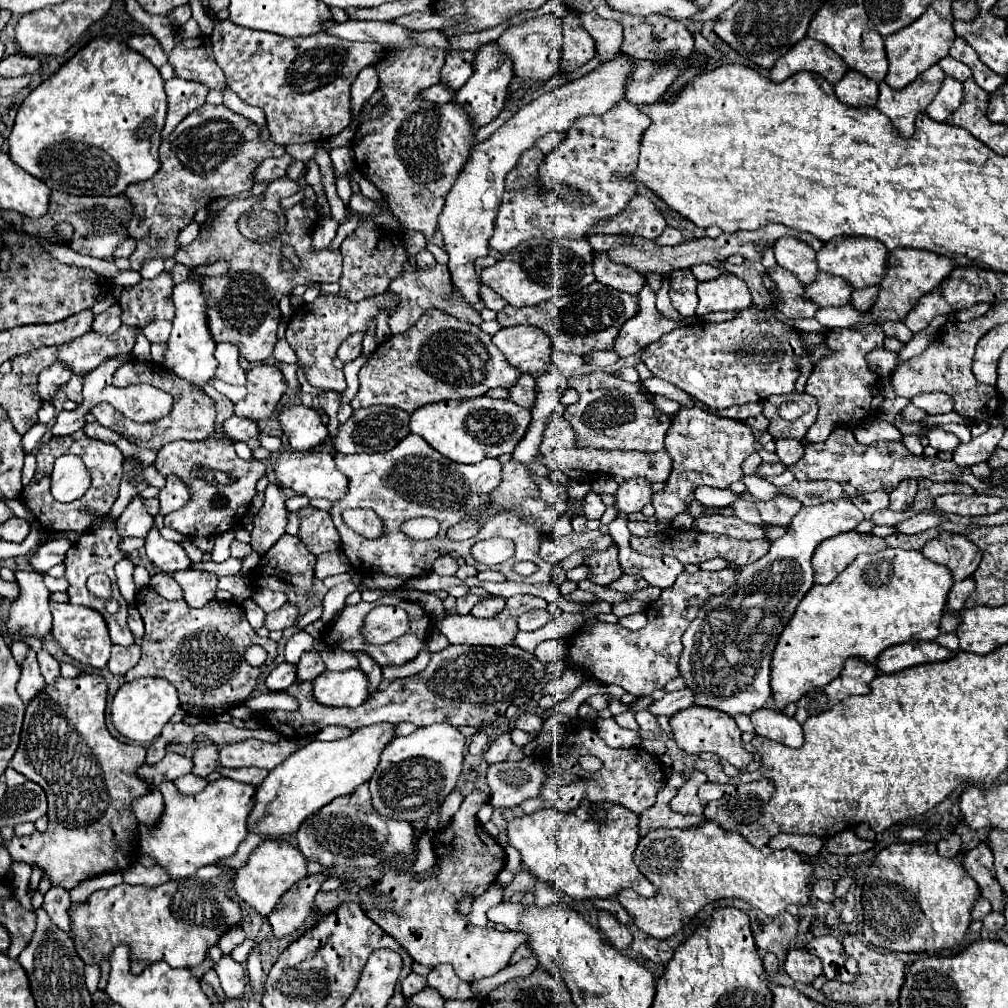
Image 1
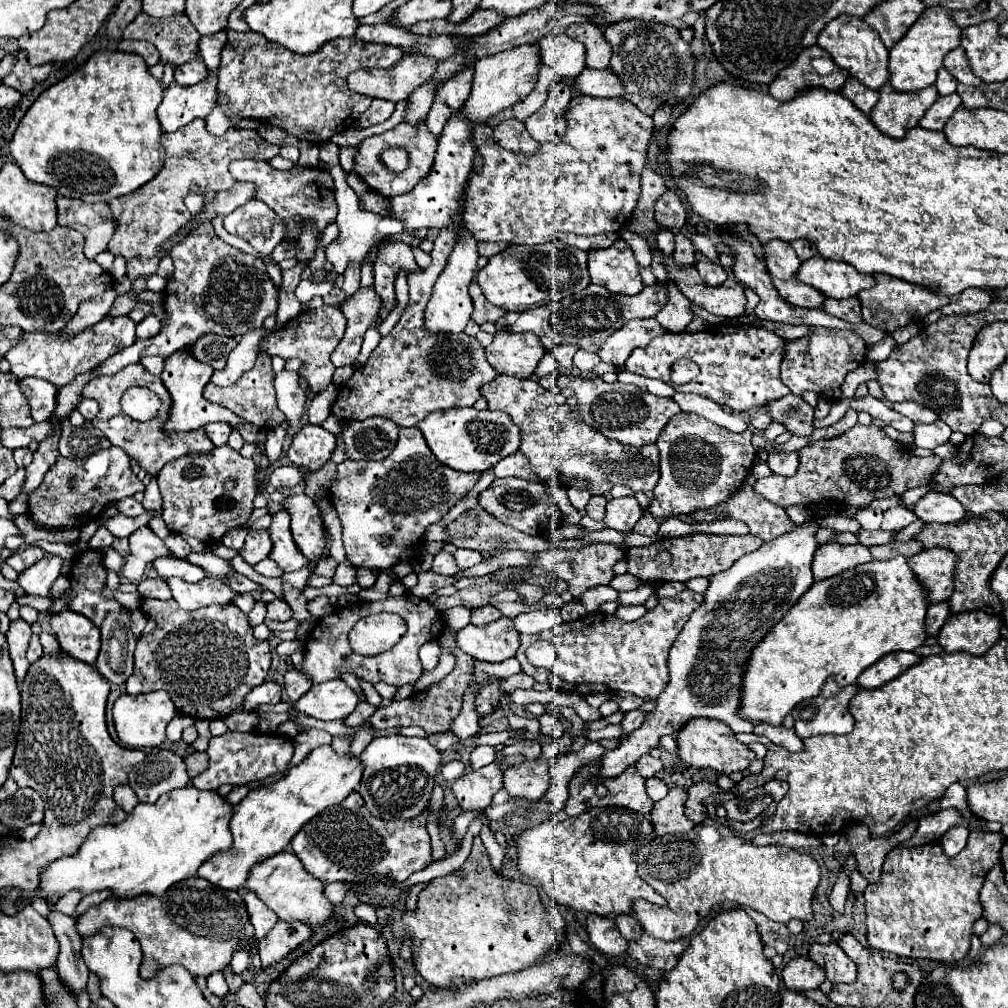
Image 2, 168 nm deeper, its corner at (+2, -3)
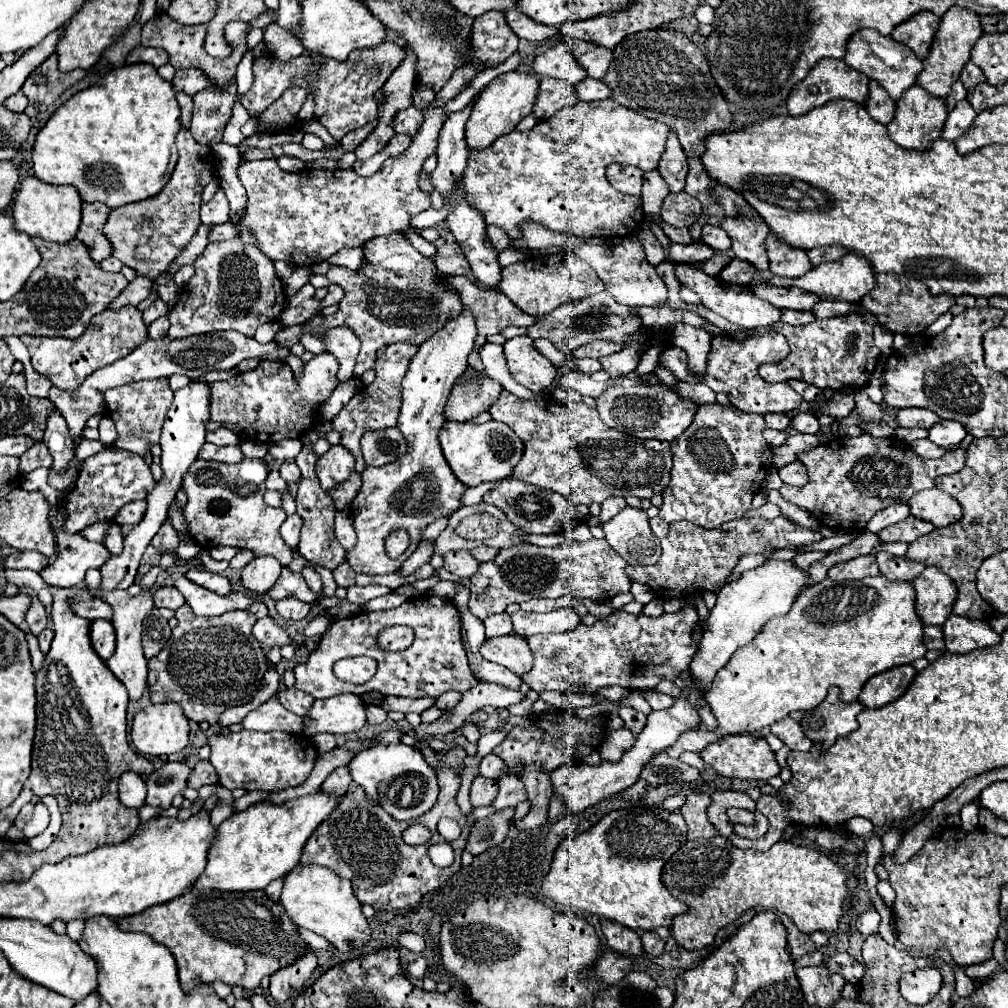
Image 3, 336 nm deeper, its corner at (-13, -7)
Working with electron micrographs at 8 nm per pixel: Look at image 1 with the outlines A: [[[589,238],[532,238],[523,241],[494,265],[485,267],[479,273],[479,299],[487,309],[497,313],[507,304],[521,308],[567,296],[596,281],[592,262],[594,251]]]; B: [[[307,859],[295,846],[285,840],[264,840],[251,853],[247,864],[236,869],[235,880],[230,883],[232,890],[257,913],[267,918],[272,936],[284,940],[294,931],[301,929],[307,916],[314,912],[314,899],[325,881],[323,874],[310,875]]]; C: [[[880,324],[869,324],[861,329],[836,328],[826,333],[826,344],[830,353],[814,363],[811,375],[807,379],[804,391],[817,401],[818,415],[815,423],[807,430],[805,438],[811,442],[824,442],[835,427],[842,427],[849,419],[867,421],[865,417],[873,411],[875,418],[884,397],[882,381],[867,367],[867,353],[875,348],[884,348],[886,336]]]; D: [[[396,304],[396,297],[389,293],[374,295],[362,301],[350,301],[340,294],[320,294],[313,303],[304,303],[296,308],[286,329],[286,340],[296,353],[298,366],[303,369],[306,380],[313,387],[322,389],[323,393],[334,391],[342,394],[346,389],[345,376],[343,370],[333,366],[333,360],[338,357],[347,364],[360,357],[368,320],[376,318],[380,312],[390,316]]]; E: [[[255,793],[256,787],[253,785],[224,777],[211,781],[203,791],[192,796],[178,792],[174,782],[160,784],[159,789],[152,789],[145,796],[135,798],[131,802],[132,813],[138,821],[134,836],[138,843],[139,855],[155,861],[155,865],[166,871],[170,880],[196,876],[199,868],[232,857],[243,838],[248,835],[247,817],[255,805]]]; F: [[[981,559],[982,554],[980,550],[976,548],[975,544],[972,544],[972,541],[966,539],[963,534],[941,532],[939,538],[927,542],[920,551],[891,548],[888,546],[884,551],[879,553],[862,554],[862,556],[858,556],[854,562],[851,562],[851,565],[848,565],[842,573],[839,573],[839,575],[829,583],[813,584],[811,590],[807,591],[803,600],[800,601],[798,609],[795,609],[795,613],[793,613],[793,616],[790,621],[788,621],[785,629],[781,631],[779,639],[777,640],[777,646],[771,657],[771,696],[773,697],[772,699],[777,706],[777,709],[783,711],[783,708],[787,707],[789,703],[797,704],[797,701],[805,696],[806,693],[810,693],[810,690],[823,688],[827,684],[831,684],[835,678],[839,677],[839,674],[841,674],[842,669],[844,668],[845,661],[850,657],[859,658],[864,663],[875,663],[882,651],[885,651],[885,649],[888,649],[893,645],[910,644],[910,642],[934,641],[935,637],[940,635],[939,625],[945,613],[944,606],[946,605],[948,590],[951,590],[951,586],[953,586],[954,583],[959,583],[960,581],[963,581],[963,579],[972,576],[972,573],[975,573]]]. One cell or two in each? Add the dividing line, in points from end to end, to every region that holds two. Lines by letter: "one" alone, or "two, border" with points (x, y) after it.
A: two, border (480, 282), (482, 281), (492, 288), (508, 303)
B: two, border (308, 873), (282, 895), (267, 917)
C: one
D: two, border (363, 332), (359, 330), (349, 334), (338, 345), (335, 354), (337, 356)
E: two, border (159, 789), (163, 797), (163, 807), (160, 815), (151, 825), (142, 822), (138, 823)
F: two, border (920, 550), (926, 558), (941, 564), (954, 582)

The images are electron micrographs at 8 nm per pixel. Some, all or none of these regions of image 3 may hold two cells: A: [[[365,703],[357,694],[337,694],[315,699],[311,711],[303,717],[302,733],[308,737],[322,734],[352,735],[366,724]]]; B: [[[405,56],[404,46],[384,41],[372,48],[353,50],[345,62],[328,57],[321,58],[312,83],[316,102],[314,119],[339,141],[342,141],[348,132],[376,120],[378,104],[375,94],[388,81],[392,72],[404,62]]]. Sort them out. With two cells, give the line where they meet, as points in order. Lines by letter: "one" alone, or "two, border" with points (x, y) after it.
A: one
B: one

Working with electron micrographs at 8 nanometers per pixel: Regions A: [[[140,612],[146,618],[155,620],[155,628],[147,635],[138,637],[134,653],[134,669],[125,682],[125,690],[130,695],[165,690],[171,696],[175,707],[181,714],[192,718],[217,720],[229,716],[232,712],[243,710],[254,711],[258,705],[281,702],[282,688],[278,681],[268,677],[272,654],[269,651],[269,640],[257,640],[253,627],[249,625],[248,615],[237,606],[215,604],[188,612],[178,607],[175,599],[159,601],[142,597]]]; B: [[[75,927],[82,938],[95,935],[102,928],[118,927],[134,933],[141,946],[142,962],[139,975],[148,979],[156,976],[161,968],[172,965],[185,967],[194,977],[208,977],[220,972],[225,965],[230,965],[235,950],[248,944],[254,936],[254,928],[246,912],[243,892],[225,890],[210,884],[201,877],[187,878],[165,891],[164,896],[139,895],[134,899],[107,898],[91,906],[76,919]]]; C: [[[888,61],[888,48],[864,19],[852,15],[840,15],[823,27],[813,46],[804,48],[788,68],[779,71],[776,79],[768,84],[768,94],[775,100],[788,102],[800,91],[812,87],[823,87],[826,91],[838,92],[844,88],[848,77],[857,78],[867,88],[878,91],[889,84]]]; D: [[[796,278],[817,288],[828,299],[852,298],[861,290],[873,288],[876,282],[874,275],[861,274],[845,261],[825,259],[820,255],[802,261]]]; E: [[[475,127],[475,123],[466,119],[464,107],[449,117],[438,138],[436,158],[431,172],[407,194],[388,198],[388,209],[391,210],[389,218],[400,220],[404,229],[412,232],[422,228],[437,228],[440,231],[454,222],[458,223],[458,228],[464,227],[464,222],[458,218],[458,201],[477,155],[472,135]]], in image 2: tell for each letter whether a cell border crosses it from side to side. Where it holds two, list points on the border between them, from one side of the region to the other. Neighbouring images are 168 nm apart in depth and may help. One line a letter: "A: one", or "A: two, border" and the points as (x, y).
A: two, border (268, 677), (244, 698), (242, 708)
B: one
C: two, border (816, 42), (832, 59), (850, 76)
D: one
E: one

